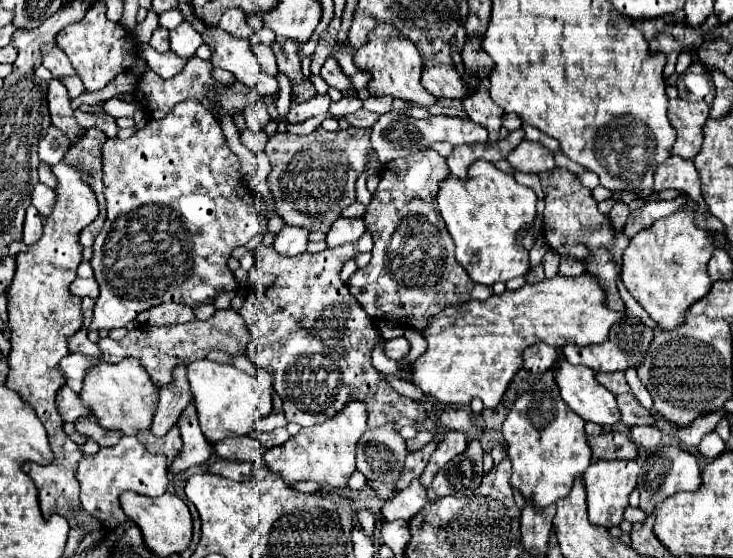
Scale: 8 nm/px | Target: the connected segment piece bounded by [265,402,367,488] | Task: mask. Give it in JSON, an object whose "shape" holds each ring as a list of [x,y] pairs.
{"shape":[[[347,402],[335,416],[327,418],[323,424],[301,428],[299,434],[291,436],[285,444],[269,448],[265,452],[265,462],[275,474],[279,474],[285,480],[285,484],[313,480],[335,488],[345,488],[351,478],[351,472],[355,470],[355,448],[365,428],[367,428],[365,404]]]}

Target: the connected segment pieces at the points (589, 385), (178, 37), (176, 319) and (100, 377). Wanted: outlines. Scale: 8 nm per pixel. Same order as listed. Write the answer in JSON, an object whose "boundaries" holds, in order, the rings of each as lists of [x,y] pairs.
{"boundaries":[[[[561,358],[553,370],[561,398],[581,418],[597,424],[615,424],[619,408],[615,396],[595,380],[595,372],[587,366],[575,366]]],[[[183,22],[175,30],[171,30],[169,44],[171,44],[171,50],[179,58],[187,58],[189,60],[189,58],[195,56],[197,48],[203,44],[203,40],[201,40],[201,34],[189,22]]],[[[165,302],[159,306],[153,306],[151,310],[145,310],[143,314],[137,316],[141,324],[151,324],[151,326],[163,326],[163,324],[183,324],[193,320],[195,314],[189,306],[179,304],[179,302]]],[[[123,358],[117,364],[101,360],[95,366],[91,366],[87,370],[85,384],[79,396],[103,428],[115,428],[123,434],[135,436],[139,428],[151,426],[151,414],[155,412],[155,390],[157,388],[147,376],[147,370],[139,362],[139,358]]]]}

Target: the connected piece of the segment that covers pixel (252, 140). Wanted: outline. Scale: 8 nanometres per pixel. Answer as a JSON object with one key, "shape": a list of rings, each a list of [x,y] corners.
{"shape":[[[247,132],[247,134],[241,134],[240,138],[246,148],[253,154],[258,154],[264,151],[260,147],[259,133]]]}

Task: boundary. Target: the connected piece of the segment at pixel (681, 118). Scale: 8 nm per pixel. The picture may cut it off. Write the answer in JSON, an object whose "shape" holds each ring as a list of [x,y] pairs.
{"shape":[[[679,97],[670,99],[668,117],[671,126],[677,130],[677,140],[671,154],[693,160],[703,142],[703,124],[709,118],[710,106],[705,102],[687,102]]]}

